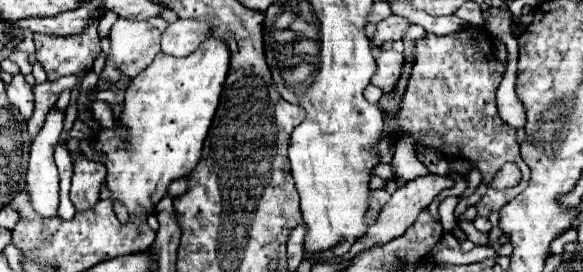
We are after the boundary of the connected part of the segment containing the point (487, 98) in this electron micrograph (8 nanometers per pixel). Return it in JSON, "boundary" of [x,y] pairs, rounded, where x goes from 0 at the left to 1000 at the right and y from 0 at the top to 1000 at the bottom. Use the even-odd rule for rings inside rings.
{"boundary":[[[799,96],[765,132],[727,118],[727,140],[720,140],[710,176],[710,250],[679,426],[683,471],[672,485],[662,478],[659,507],[693,507],[703,493],[714,544],[744,544],[768,581],[786,574],[816,596],[816,618],[827,632],[837,691],[851,632],[868,596],[889,603],[895,625],[895,662],[889,684],[861,706],[840,691],[840,706],[834,706],[834,721],[816,750],[823,794],[854,779],[906,684],[909,625],[892,581],[885,478],[854,426],[851,331],[868,265],[868,235],[851,221],[847,147],[827,96]]]}

